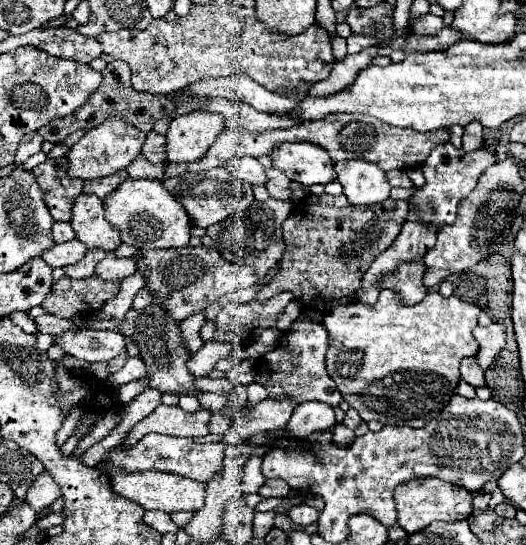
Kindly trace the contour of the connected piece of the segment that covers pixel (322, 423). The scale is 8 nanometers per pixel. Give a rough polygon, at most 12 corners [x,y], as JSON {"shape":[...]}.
{"shape":[[319,401],[299,405],[287,431],[303,439],[335,425],[333,408]]}

